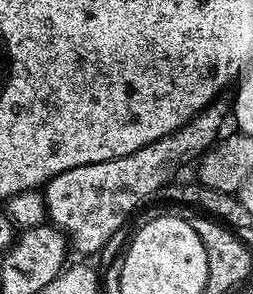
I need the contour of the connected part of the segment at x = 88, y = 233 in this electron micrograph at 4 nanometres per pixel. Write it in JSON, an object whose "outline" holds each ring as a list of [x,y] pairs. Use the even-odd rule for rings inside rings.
{"outline":[[[212,104],[199,111],[185,126],[179,127],[166,138],[158,138],[153,144],[133,152],[129,156],[121,156],[117,160],[105,160],[101,164],[81,164],[81,168],[69,168],[57,176],[53,176],[45,187],[47,200],[47,217],[50,225],[58,226],[67,235],[70,245],[79,254],[95,254],[123,225],[127,217],[146,200],[150,194],[158,195],[163,187],[168,185],[167,173],[174,162],[187,158],[190,154],[200,155],[203,151],[215,145],[220,137],[219,129],[223,126],[223,117],[228,117],[229,110],[220,104]]]}

